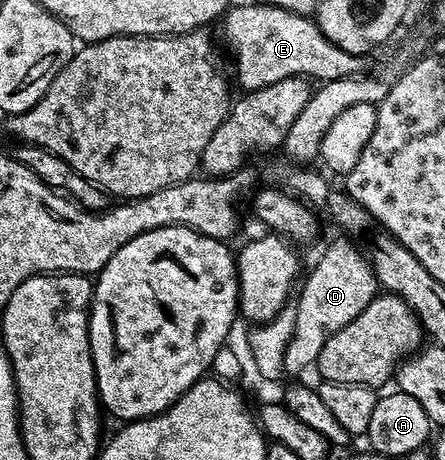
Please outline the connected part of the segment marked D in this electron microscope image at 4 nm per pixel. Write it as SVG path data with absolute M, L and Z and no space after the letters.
M340 238L324 252L324 257L312 268L308 281L300 288L300 297L294 300L296 321L293 334L285 348L283 371L304 372L315 365L318 354L326 342L342 326L354 322L378 294L376 271L371 263L351 244L351 239Z

